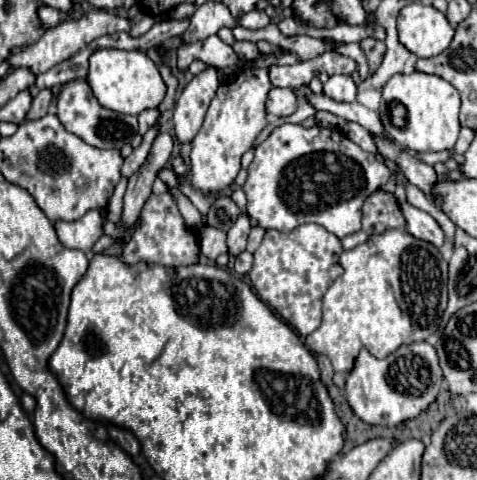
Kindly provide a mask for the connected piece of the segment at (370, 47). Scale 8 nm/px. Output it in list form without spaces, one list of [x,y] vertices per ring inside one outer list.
[[[363,39],[361,41],[361,49],[365,51],[367,59],[369,59],[369,69],[375,71],[383,59],[385,53],[385,43],[383,41],[375,41],[375,39]]]

